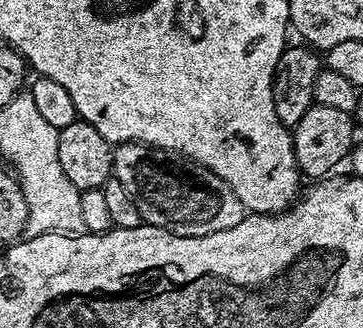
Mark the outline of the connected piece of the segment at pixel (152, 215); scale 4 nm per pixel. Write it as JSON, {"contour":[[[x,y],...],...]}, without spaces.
{"contour":[[[150,144],[116,145],[113,148],[112,179],[118,180],[123,190],[127,190],[144,223],[174,232],[176,236],[202,236],[215,234],[219,230],[231,230],[231,226],[239,226],[239,222],[247,215],[235,190],[231,190],[231,186],[227,186],[227,182],[223,182],[219,174],[207,170],[191,158],[180,156],[177,152],[168,152],[166,148],[156,148]]]}

